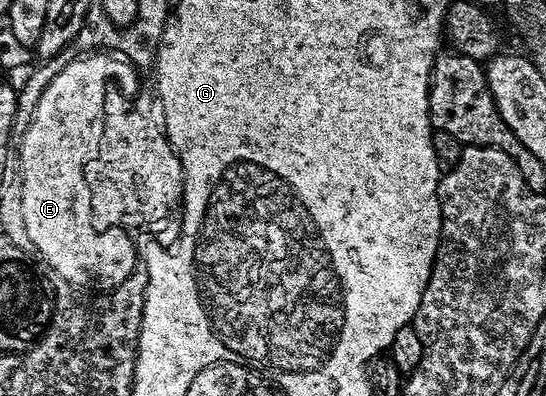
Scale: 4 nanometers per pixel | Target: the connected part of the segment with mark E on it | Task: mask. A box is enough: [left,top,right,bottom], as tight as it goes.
[18,53,136,289]

